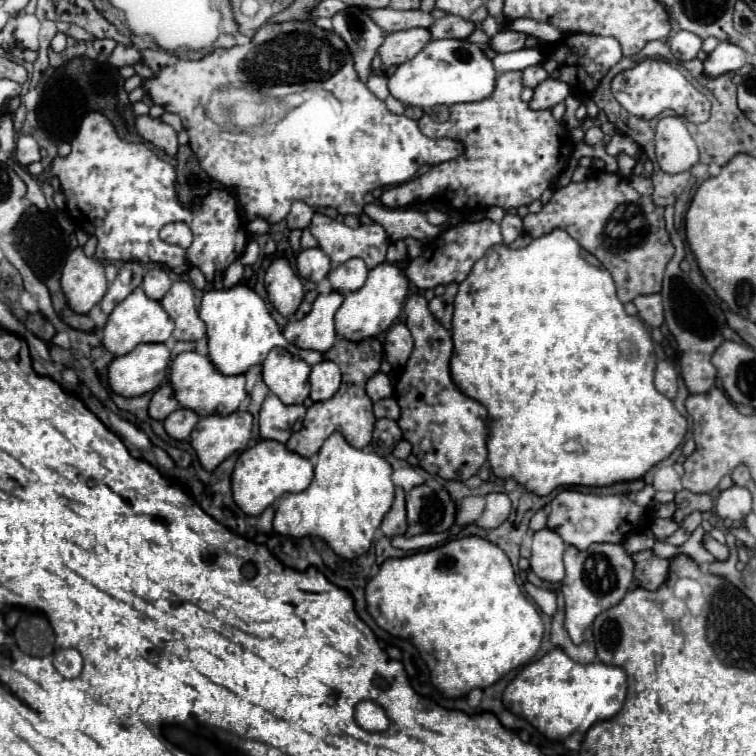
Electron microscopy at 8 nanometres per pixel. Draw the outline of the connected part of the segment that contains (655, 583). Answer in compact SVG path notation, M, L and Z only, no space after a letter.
M649 550L633 554L635 560L635 584L641 584L647 590L657 590L667 580L669 560L657 558Z

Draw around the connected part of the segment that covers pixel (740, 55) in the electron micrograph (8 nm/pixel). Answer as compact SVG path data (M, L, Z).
M721 42L705 60L705 74L721 76L729 72L737 72L747 62L747 52L731 42Z

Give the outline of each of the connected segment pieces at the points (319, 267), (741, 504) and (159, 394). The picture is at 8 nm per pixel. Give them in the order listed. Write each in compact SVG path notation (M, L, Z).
M321 248L301 250L297 256L297 270L305 280L311 280L317 284L323 278L327 278L331 270L331 260Z
M731 486L719 494L717 516L729 520L743 520L751 512L751 492L741 486Z
M163 384L163 386L157 388L157 392L151 398L149 416L155 418L155 420L165 420L177 408L179 408L179 402L173 396L173 388L169 384Z

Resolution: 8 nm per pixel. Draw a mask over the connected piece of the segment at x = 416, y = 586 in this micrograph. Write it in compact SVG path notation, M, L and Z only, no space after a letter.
M465 536L465 538L455 538L455 540L449 540L437 548L431 548L431 550L425 550L425 552L417 552L417 554L411 554L411 556L405 556L405 558L389 558L385 560L381 566L379 566L379 572L367 582L365 586L365 598L367 598L367 612L373 616L373 620L383 628L387 630L389 634L393 636L399 636L399 638L405 638L405 640L411 640L423 660L427 662L429 670L431 670L431 680L433 684L437 686L437 690L441 690L443 696L447 698L459 698L459 696L467 696L473 688L487 688L491 684L495 684L499 678L503 678L507 672L515 670L515 668L521 668L525 666L539 650L541 646L541 640L543 640L543 620L535 608L533 602L529 602L519 584L515 582L515 572L513 572L513 566L511 566L511 560L509 556L493 542L485 540L485 538L479 538L479 536Z

